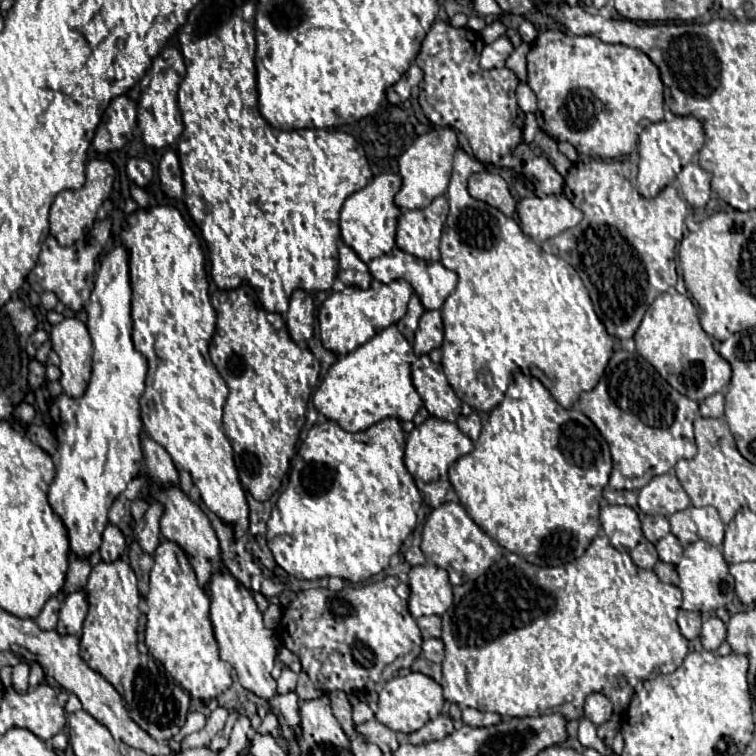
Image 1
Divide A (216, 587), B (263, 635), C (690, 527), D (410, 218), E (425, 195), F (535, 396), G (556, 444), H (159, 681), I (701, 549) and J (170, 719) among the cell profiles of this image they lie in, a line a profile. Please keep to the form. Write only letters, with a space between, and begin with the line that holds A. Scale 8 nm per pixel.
A B
C
D
E
F G
H J
I

